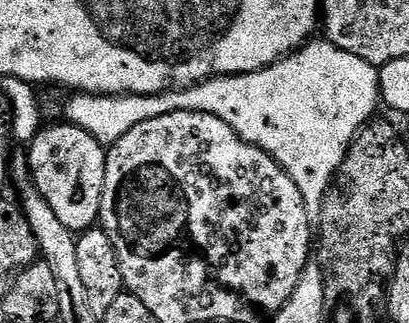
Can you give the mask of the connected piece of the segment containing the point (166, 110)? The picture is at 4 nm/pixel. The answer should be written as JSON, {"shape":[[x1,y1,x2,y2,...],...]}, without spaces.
{"shape":[[327,38,313,39,297,52,291,52,289,56,283,56,281,60,275,60,273,64,257,72,247,72,241,76,214,76,192,88,164,92,161,96,88,94,76,99,80,100,72,100,68,104,67,123,86,130,86,134,105,146,117,144,123,136,130,134,130,130,134,130,134,126,142,126,142,122,150,118,162,118,162,114,214,114,214,118,222,118,222,122,226,122,226,126,233,128,242,139,270,153,284,167,298,190,302,190,306,206,312,214,319,213,324,207,324,197,333,187,334,177,348,157,348,148,356,141,356,135,364,129,365,124,377,115,376,107,379,109,382,104,377,65,334,46]]}

